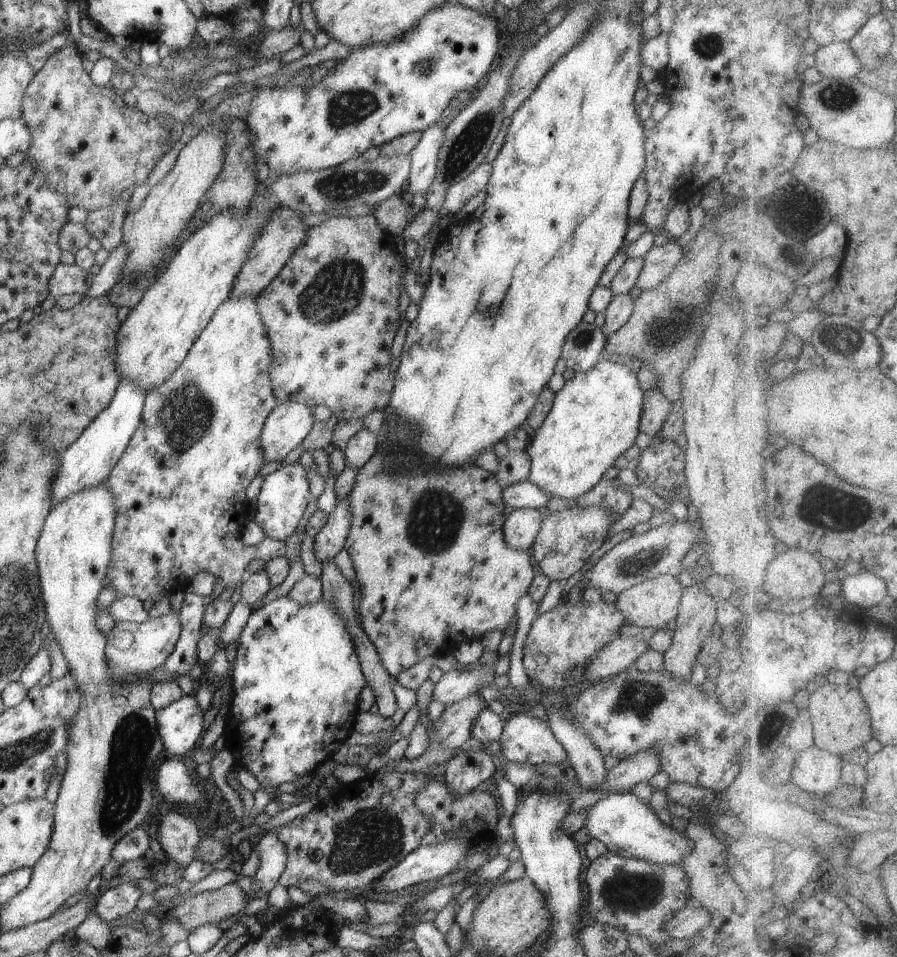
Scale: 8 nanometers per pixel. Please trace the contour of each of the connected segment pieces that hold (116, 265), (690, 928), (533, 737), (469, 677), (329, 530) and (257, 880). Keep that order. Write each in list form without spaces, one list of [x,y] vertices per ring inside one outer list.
[[[121,243],[118,248],[110,252],[110,256],[101,266],[100,272],[92,278],[92,286],[86,297],[99,298],[109,295],[110,290],[119,282],[120,272],[124,268],[126,260],[128,260],[128,250]]]
[[[692,899],[670,920],[665,921],[665,931],[669,938],[673,940],[693,939],[710,922],[711,914],[709,910]]]
[[[520,712],[504,722],[499,741],[502,755],[512,767],[518,763],[528,763],[536,767],[542,763],[561,763],[567,759],[565,748],[558,742],[549,724],[526,713]]]
[[[485,651],[482,657],[476,663],[470,664],[465,672],[454,669],[444,673],[434,686],[433,699],[444,705],[455,704],[476,694],[482,686],[492,686],[495,678],[495,662],[494,654]]]
[[[343,496],[341,500],[336,497],[334,510],[328,515],[326,525],[314,540],[314,556],[320,563],[330,562],[344,549],[346,538],[352,522],[352,510],[350,510],[349,496]]]
[[[264,829],[261,836],[254,840],[258,854],[260,854],[260,868],[253,877],[254,898],[267,898],[279,884],[279,879],[285,872],[288,862],[286,844],[280,842],[271,829]]]

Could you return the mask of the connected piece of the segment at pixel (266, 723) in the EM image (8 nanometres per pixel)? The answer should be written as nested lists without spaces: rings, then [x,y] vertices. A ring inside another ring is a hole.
[[[280,596],[252,610],[237,645],[230,680],[231,698],[223,736],[234,756],[233,769],[250,770],[261,788],[276,788],[313,775],[322,762],[333,757],[354,731],[360,694],[367,686],[344,618],[323,597],[314,604],[302,605],[290,596]]]

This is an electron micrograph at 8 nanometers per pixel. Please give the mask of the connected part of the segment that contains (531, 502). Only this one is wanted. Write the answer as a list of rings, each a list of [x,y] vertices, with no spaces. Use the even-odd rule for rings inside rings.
[[[528,480],[507,487],[502,492],[502,500],[505,507],[514,509],[529,508],[546,510],[550,501],[550,494],[546,494],[542,488],[537,488],[536,484]]]

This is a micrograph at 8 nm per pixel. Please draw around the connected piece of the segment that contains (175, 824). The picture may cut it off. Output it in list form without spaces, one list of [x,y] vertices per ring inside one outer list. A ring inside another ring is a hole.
[[[174,810],[160,816],[156,838],[168,858],[180,868],[194,862],[196,846],[201,840],[196,823],[194,818]]]

